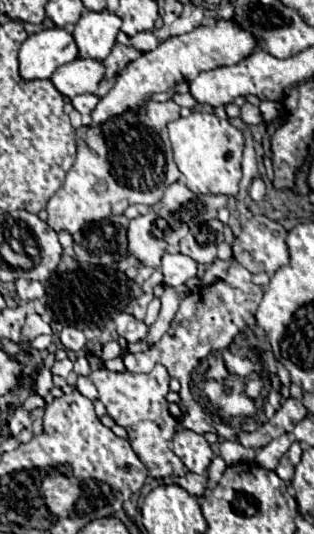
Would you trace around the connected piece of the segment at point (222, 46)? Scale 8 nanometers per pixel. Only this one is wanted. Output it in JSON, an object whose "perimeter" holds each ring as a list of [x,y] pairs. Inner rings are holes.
{"perimeter":[[[219,19],[215,25],[197,27],[185,35],[169,37],[157,49],[141,53],[141,57],[131,61],[125,67],[125,71],[119,73],[113,89],[95,107],[93,125],[105,123],[107,119],[121,115],[127,109],[141,109],[141,105],[147,101],[147,97],[151,93],[167,91],[181,79],[191,81],[201,71],[211,71],[211,69],[223,67],[223,65],[237,65],[245,57],[249,57],[257,47],[259,47],[259,39],[251,31],[245,31],[235,21],[227,21],[227,19]],[[167,81],[169,81],[169,85],[167,85]]]}

